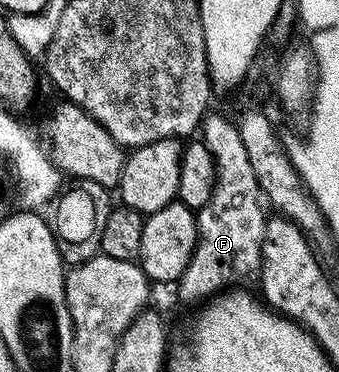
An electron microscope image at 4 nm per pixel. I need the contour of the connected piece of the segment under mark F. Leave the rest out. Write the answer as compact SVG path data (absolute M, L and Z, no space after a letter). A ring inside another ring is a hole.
M209 113L202 123L202 141L216 165L216 183L208 203L196 211L198 240L178 283L181 300L195 304L259 275L266 221L266 206L246 144L242 144L239 125L220 114Z

